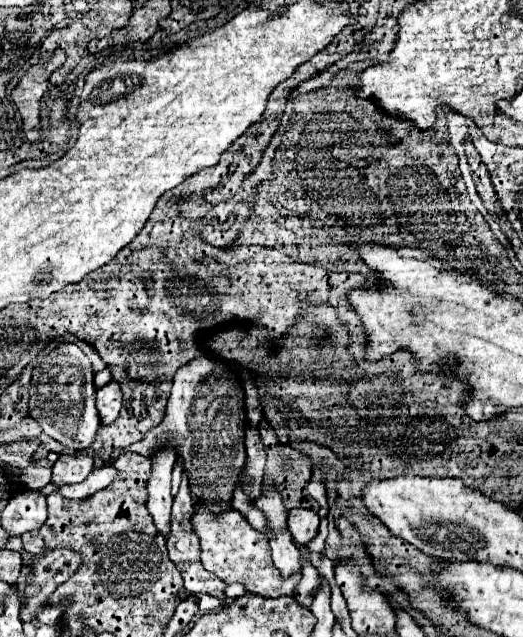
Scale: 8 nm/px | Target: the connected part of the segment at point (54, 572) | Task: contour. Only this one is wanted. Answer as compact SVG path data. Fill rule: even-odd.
M54 549L42 559L34 557L34 575L26 585L28 605L22 609L20 619L34 621L38 609L46 607L46 597L50 597L58 585L68 581L80 565L82 555L72 549Z

